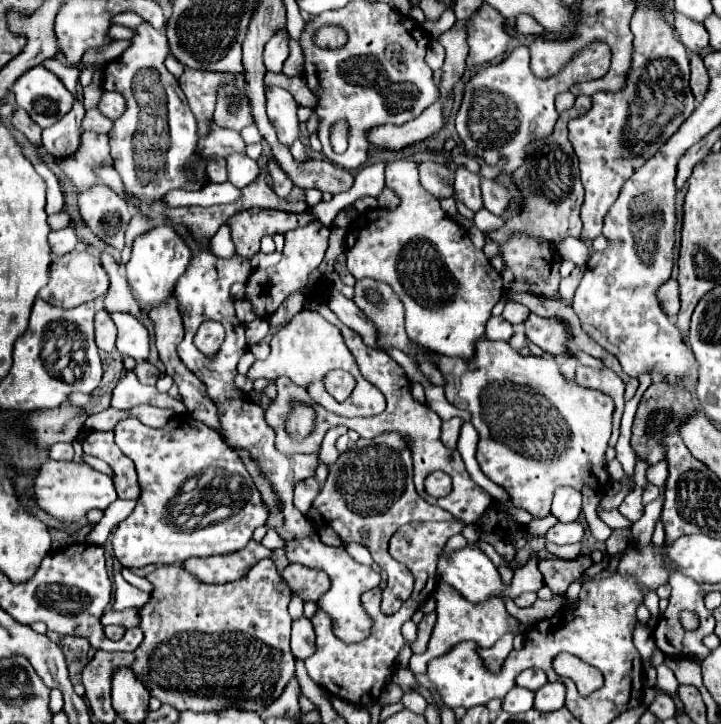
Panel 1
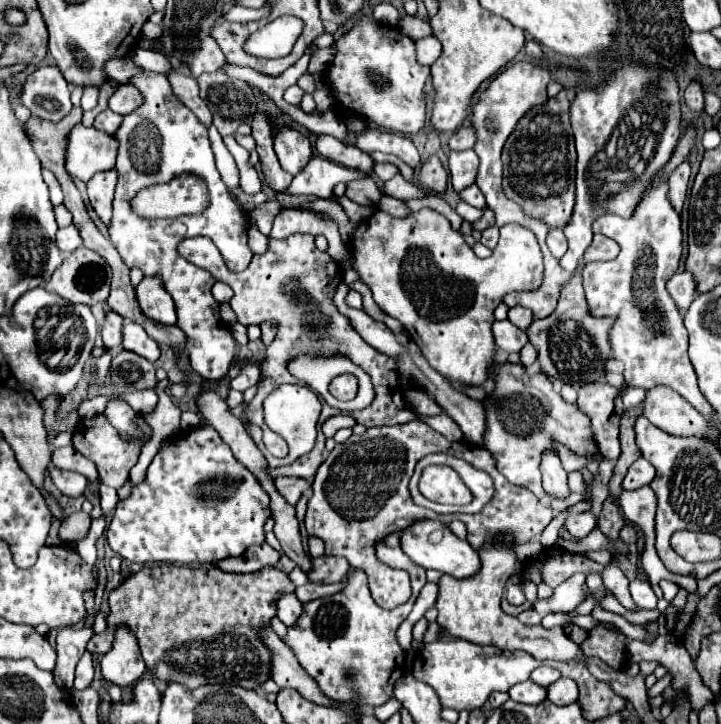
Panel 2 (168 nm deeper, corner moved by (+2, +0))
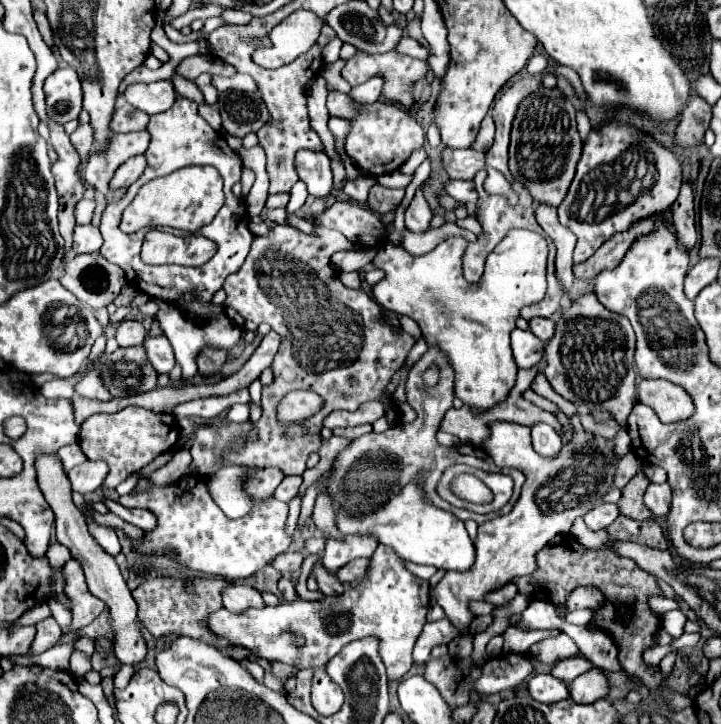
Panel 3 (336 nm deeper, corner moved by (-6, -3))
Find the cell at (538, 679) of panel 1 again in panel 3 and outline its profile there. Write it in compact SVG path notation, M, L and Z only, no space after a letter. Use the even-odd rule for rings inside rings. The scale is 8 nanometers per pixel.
M572 658L572 660L562 660L562 662L554 664L554 668L550 670L550 674L556 676L558 680L570 684L576 676L584 674L590 668L592 668L592 664L588 660L584 660L584 658Z

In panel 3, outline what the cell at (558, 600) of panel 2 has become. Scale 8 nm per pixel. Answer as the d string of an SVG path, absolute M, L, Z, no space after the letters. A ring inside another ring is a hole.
M580 586L580 588L572 590L572 592L566 596L566 600L564 600L564 604L562 604L562 610L558 610L558 616L564 618L568 612L578 610L578 608L596 610L596 608L600 608L600 606L604 604L604 600L606 600L606 596L604 596L602 590L592 588L592 586L584 586L584 588Z

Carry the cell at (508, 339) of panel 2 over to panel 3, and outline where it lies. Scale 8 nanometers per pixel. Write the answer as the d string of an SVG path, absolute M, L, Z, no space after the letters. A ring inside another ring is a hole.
M512 330L512 352L518 368L532 368L542 358L542 342L530 330Z

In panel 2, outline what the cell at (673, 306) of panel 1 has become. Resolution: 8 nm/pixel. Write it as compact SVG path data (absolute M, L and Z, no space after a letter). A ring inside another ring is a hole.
M690 271L674 273L674 277L668 281L666 287L668 287L672 299L676 301L676 305L678 305L680 309L688 309L690 301L694 299L694 293L696 293L694 275L692 275Z

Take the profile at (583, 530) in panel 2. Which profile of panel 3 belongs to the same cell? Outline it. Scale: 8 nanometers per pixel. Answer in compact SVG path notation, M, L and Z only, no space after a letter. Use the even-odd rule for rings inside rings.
M600 504L584 516L584 522L590 530L602 530L602 528L608 528L618 518L618 514L620 512L616 504Z

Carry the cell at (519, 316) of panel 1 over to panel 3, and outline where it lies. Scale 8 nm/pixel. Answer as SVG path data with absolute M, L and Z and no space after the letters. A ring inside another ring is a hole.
M534 318L528 324L530 324L530 332L538 336L542 342L550 340L550 336L554 334L554 320L550 318Z

